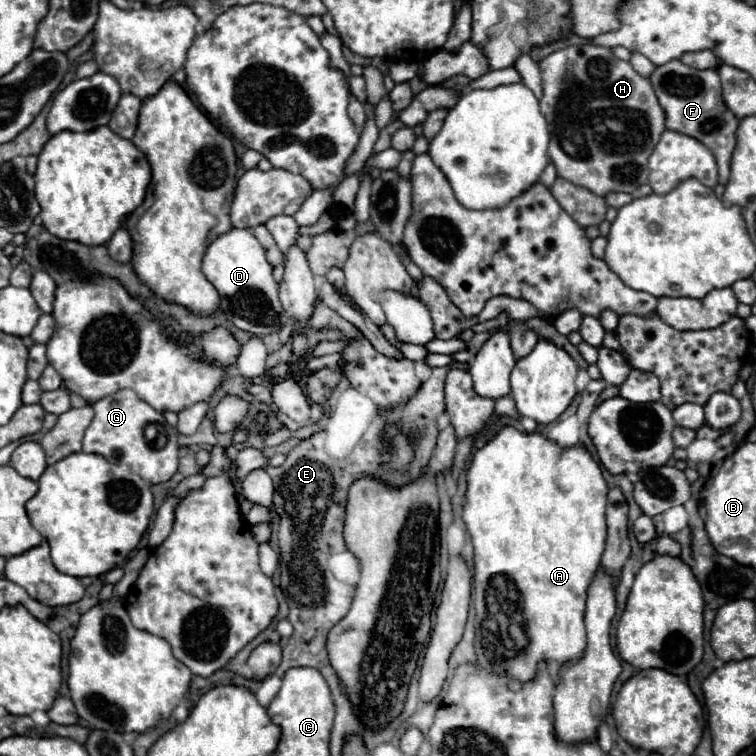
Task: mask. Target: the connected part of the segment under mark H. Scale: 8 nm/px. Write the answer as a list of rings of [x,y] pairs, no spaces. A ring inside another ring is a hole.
[[[586,44],[586,46],[568,46],[564,50],[558,50],[550,56],[546,56],[544,60],[540,60],[540,72],[542,72],[542,88],[544,88],[544,96],[540,98],[540,112],[544,114],[544,118],[548,120],[548,124],[552,126],[552,140],[550,140],[550,146],[548,146],[548,154],[550,154],[550,160],[558,172],[560,178],[580,186],[580,188],[586,188],[590,192],[594,192],[596,196],[606,196],[610,192],[634,192],[640,184],[646,184],[648,182],[648,156],[652,154],[654,146],[658,144],[662,132],[666,130],[664,126],[664,112],[658,104],[658,98],[654,96],[654,90],[652,90],[652,84],[648,78],[640,76],[632,66],[630,62],[624,62],[624,60],[618,60],[610,48],[602,48],[602,46],[592,46],[592,44]],[[566,126],[576,126],[580,128],[580,132],[576,132],[574,136],[566,138]]]

